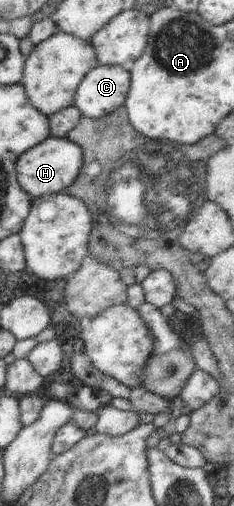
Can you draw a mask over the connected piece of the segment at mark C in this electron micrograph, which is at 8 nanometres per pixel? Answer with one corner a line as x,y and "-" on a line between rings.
96,66
77,87
73,104
82,116
100,119
125,105
131,85
129,66

